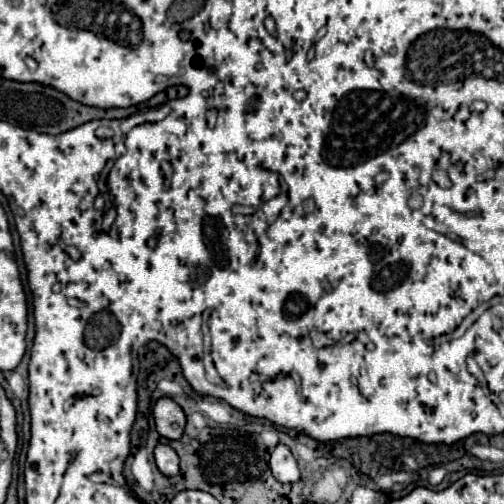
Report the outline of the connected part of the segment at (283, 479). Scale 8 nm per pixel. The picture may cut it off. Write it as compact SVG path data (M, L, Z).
M278 443L276 449L272 451L270 469L272 469L272 475L280 483L292 483L292 481L298 481L300 479L298 463L296 463L292 451L286 445L282 445L282 443Z

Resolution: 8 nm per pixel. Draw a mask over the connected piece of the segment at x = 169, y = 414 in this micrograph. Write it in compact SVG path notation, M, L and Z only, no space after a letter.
M162 397L156 401L154 421L156 421L158 433L166 439L180 439L186 427L186 415L182 407L170 397Z

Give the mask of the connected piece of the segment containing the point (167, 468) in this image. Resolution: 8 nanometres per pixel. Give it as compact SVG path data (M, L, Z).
M158 445L154 449L154 459L156 459L160 473L164 473L168 477L178 475L178 455L170 445Z

